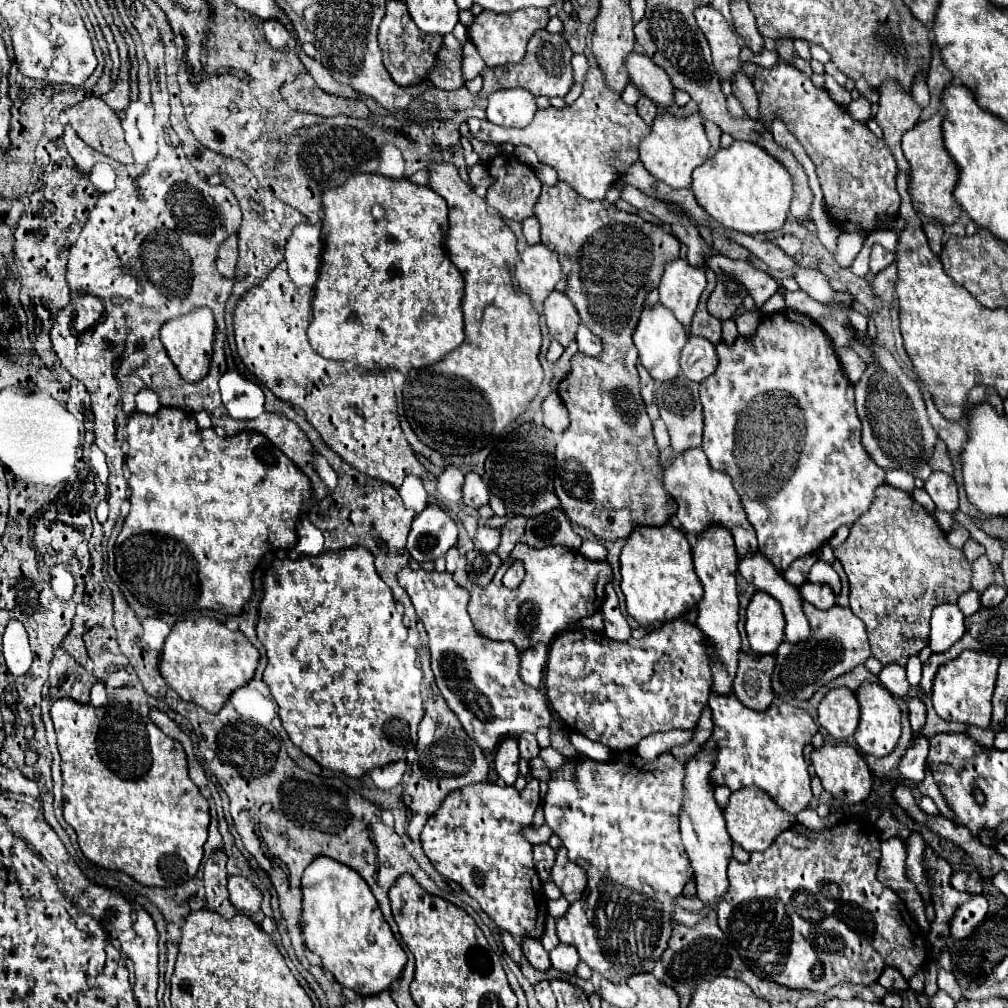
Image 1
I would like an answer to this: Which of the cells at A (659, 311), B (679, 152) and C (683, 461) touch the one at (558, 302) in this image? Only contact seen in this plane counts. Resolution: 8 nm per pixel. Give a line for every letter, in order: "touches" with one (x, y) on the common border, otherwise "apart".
A: apart
B: apart
C: apart

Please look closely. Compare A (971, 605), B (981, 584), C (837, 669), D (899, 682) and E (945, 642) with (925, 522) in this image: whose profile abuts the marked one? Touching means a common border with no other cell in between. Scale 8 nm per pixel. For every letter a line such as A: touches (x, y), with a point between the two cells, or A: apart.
A: touches (962, 594)
B: touches (972, 576)
C: touches (865, 627)
D: touches (895, 665)
E: touches (931, 614)

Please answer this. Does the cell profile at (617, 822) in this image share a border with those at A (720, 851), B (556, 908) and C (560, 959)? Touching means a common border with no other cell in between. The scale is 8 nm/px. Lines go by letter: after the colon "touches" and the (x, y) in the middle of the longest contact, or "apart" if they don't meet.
A: touches (679, 824)
B: touches (564, 913)
C: touches (572, 946)

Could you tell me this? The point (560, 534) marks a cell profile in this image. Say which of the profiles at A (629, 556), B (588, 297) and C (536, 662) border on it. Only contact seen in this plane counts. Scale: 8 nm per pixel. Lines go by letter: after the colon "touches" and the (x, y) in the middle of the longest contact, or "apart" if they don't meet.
A: apart
B: touches (566, 515)
C: apart

